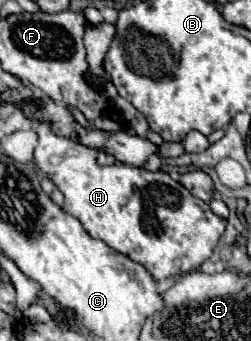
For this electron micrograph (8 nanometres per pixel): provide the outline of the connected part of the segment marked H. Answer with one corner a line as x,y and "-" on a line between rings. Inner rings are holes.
40,123
36,133
38,145
34,159
38,171
50,177
64,193
66,213
74,215
90,237
136,259
152,271
156,281
196,271
210,259
226,221
214,215
204,201
196,199
166,171
146,171
124,163
100,167
96,163
98,151
78,145
72,139
56,137
48,123

